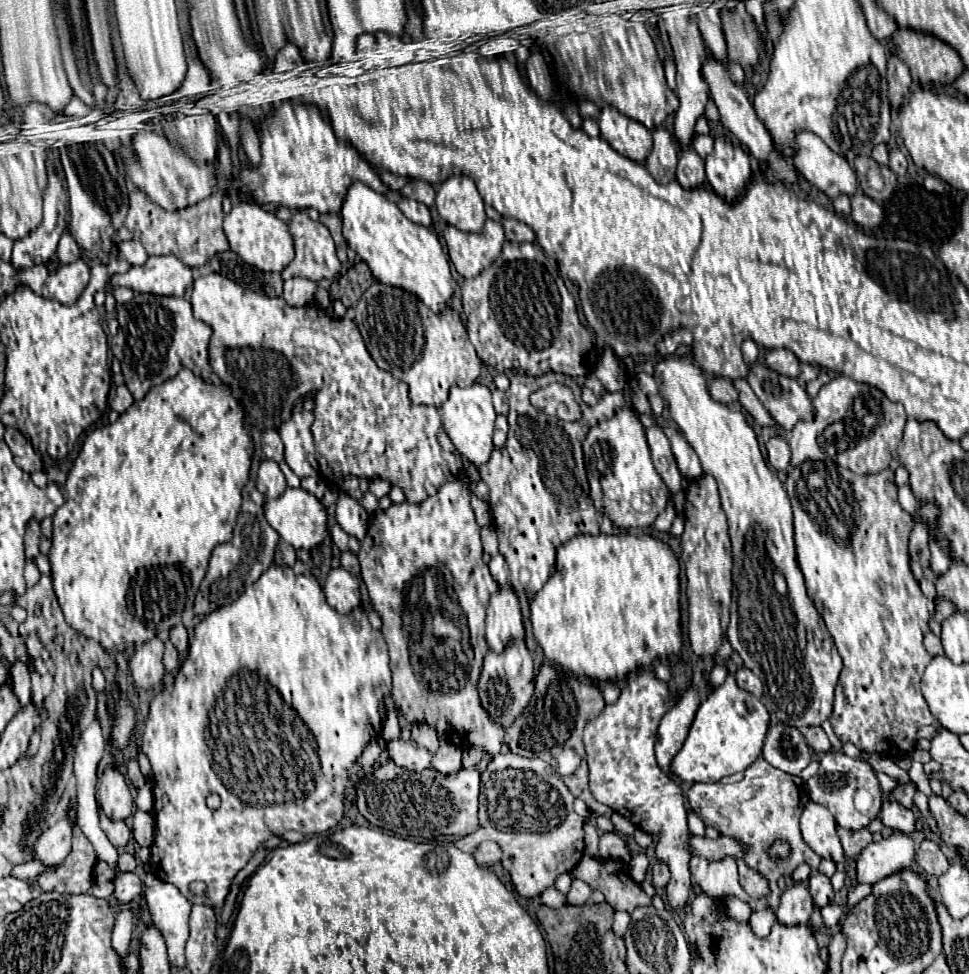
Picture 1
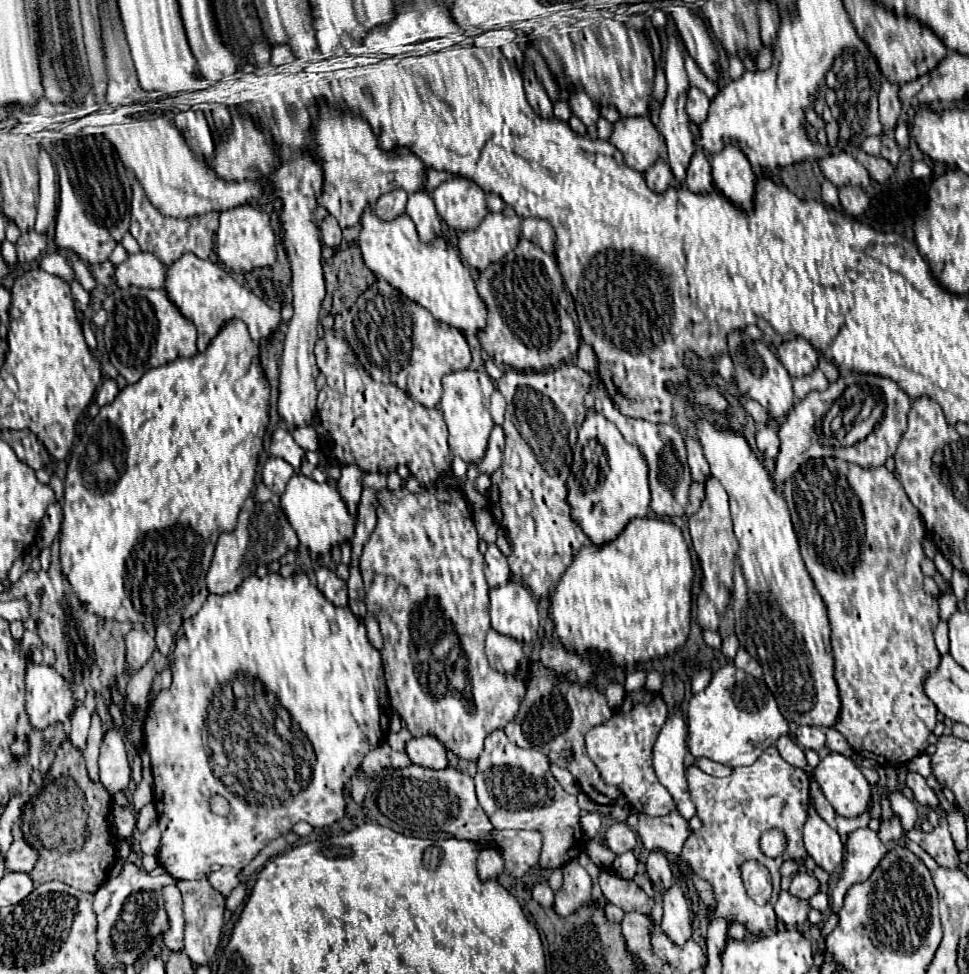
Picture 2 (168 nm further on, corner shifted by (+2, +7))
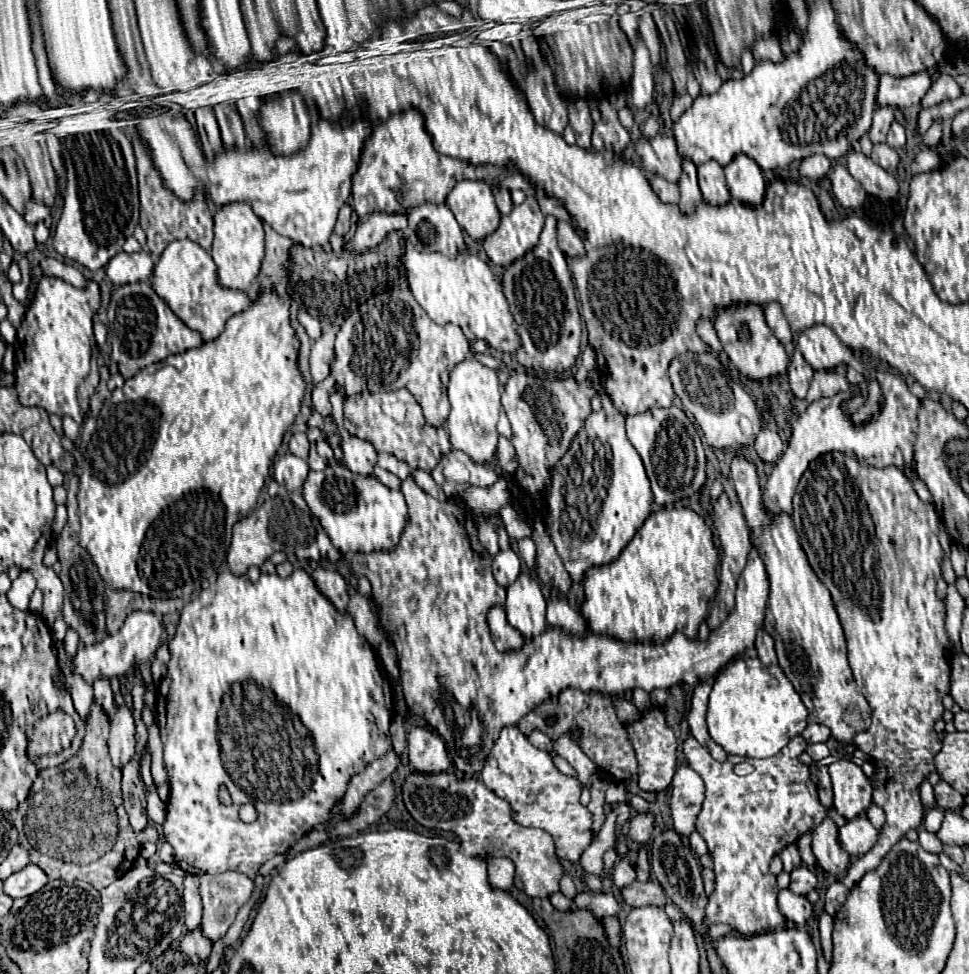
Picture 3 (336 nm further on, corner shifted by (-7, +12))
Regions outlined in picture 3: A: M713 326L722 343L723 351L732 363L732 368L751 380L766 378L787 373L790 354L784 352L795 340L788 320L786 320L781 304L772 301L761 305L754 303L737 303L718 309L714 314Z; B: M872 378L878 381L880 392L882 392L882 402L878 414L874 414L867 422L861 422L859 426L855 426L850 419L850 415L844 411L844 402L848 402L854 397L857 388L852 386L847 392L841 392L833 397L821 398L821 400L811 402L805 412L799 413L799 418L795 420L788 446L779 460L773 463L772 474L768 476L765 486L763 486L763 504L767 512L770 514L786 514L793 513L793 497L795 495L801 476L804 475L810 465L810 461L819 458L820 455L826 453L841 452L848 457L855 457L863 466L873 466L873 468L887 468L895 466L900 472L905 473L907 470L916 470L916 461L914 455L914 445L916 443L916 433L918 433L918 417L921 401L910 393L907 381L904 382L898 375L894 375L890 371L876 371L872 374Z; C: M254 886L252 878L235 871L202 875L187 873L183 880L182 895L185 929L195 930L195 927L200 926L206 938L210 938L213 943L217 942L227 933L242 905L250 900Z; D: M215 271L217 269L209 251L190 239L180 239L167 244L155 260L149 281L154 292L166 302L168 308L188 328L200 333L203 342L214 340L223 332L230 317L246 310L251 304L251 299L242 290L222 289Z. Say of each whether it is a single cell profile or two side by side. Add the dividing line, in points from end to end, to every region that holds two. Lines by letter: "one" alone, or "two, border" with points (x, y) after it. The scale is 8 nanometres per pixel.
A: two, border (765, 305), (763, 309), (765, 322), (772, 330), (772, 333), (786, 347)
B: one
C: two, border (199, 875), (198, 888), (202, 902), (200, 925)
D: one

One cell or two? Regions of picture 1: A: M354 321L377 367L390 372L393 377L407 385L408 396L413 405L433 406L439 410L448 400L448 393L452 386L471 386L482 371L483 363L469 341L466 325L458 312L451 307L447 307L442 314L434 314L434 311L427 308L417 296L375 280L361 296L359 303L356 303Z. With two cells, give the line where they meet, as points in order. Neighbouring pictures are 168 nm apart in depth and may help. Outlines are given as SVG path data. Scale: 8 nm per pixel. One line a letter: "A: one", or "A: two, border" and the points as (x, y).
A: one

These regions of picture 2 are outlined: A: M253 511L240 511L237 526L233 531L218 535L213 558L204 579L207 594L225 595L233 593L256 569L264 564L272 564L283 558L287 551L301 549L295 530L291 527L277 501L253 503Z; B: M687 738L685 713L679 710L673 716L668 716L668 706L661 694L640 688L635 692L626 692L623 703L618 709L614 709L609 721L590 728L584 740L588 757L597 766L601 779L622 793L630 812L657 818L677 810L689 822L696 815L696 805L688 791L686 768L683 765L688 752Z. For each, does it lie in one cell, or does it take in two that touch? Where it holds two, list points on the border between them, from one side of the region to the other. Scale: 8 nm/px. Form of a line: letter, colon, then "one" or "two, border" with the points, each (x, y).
A: one
B: two, border (668, 716), (664, 720), (653, 743), (651, 763), (656, 778), (674, 801), (676, 809)

